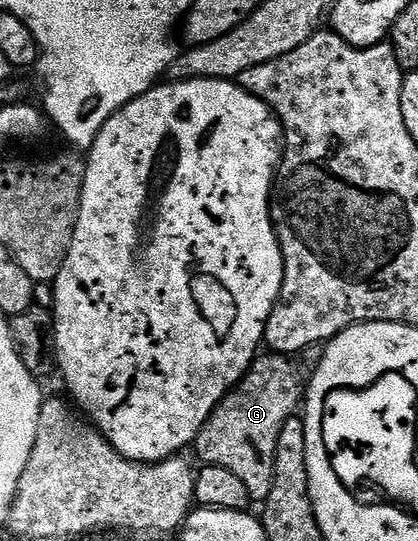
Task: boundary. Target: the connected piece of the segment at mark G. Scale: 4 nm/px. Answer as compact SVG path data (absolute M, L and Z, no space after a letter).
M272 351L266 354L254 360L245 378L224 397L195 442L195 450L205 465L227 467L245 484L257 503L265 502L267 495L271 495L279 431L302 408L307 388L306 374L301 374L302 366L297 366L292 356Z

